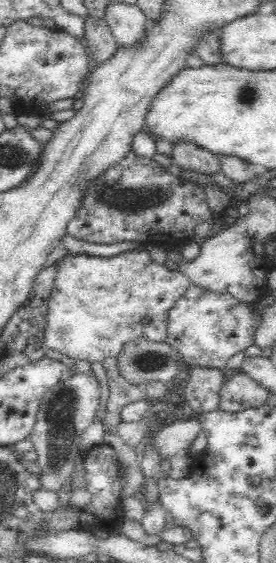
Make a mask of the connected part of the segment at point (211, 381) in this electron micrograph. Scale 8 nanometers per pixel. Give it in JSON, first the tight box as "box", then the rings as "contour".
{"box":[182,368,227,416],"contour":[[[191,368],[191,374],[187,375],[182,387],[184,399],[194,410],[195,416],[219,408],[219,388],[227,375],[221,369]]]}

